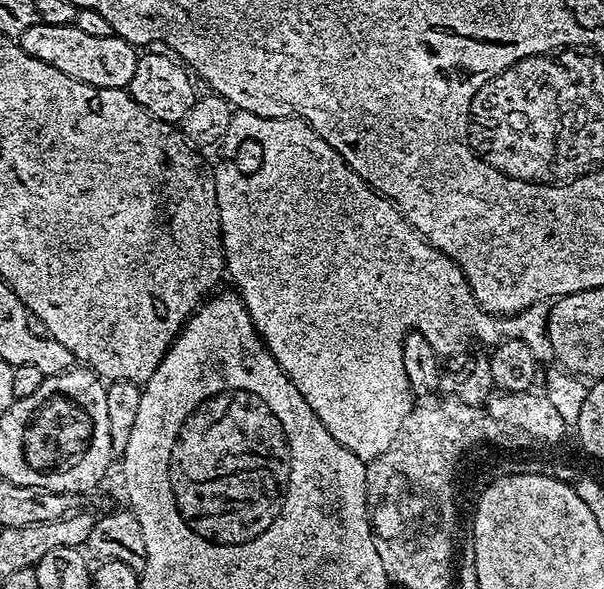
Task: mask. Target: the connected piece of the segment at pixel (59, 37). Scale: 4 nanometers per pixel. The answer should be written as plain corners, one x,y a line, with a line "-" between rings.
40,22
37,26
29,26
29,30
17,39
25,54
41,58
41,62
49,66
57,66
57,70
61,70
61,74
69,74
69,78
77,78
98,88
126,89
139,61
136,45
128,40
116,35
96,38
94,34
85,34
85,30
76,28
74,24
53,26

